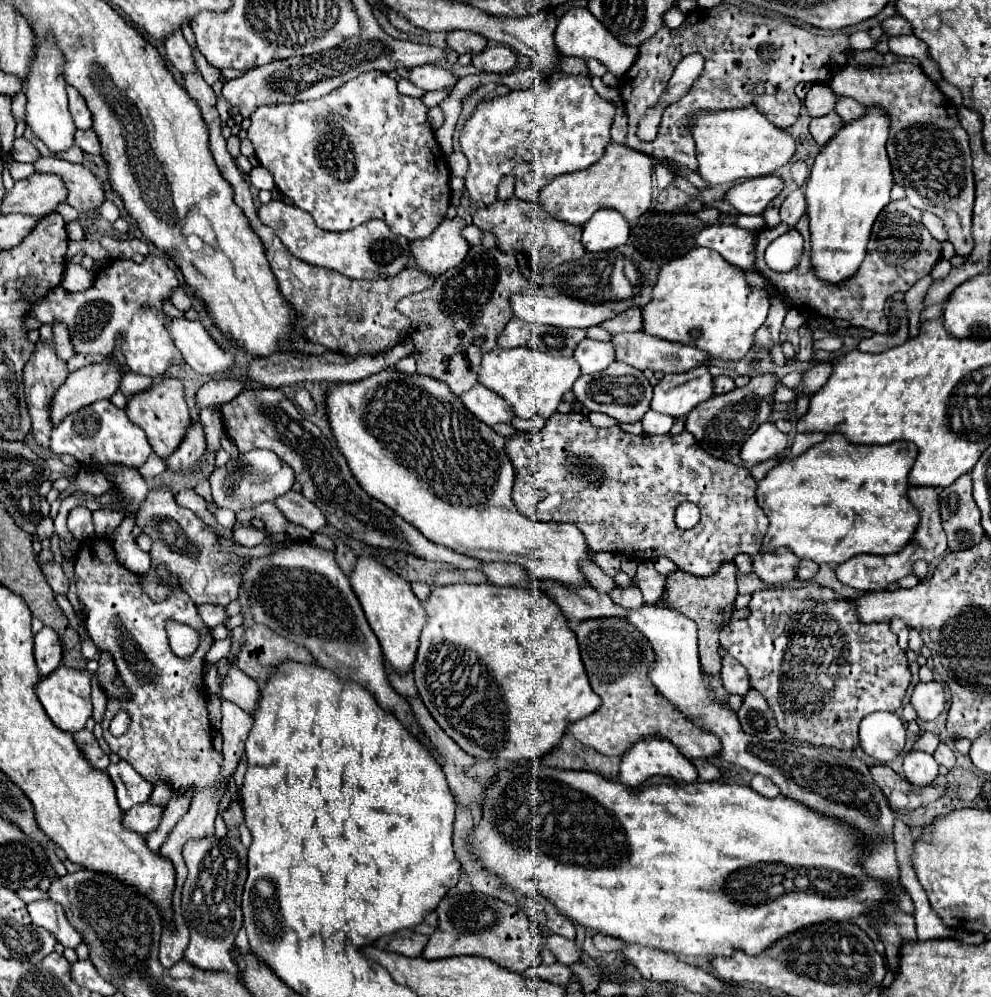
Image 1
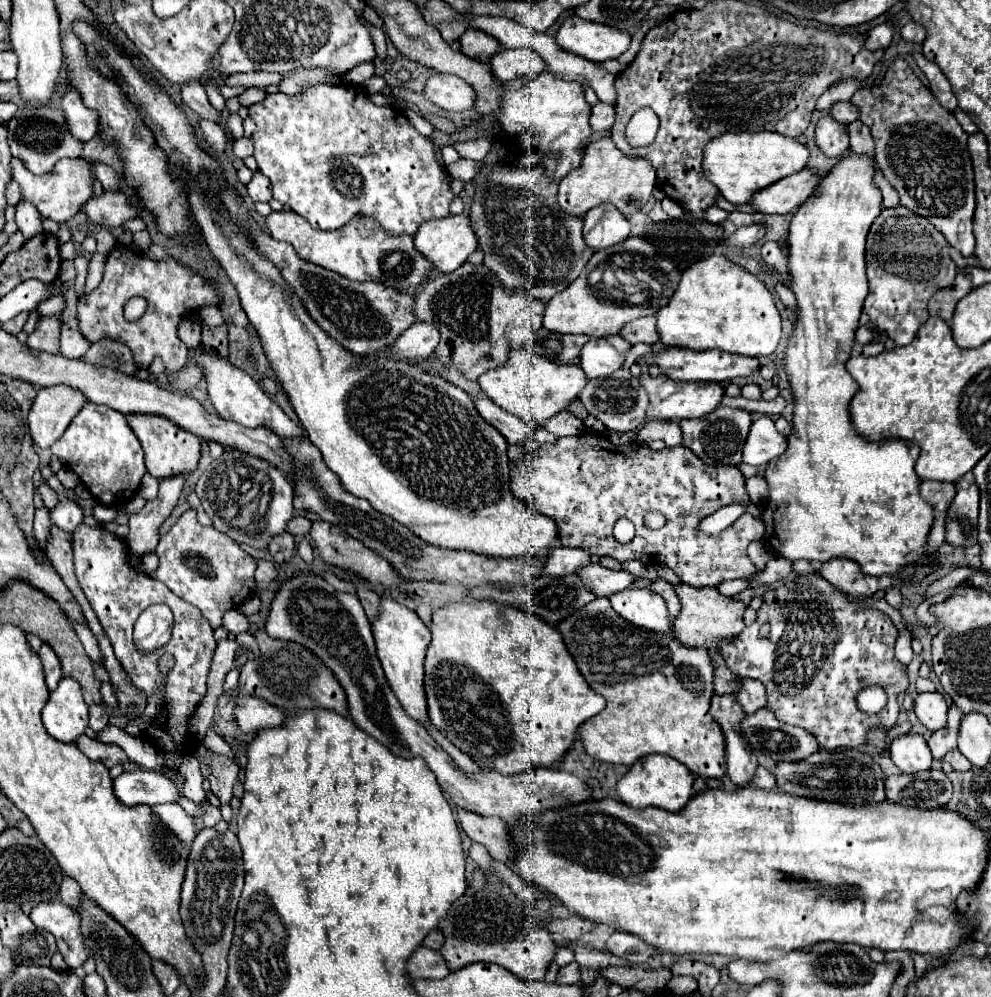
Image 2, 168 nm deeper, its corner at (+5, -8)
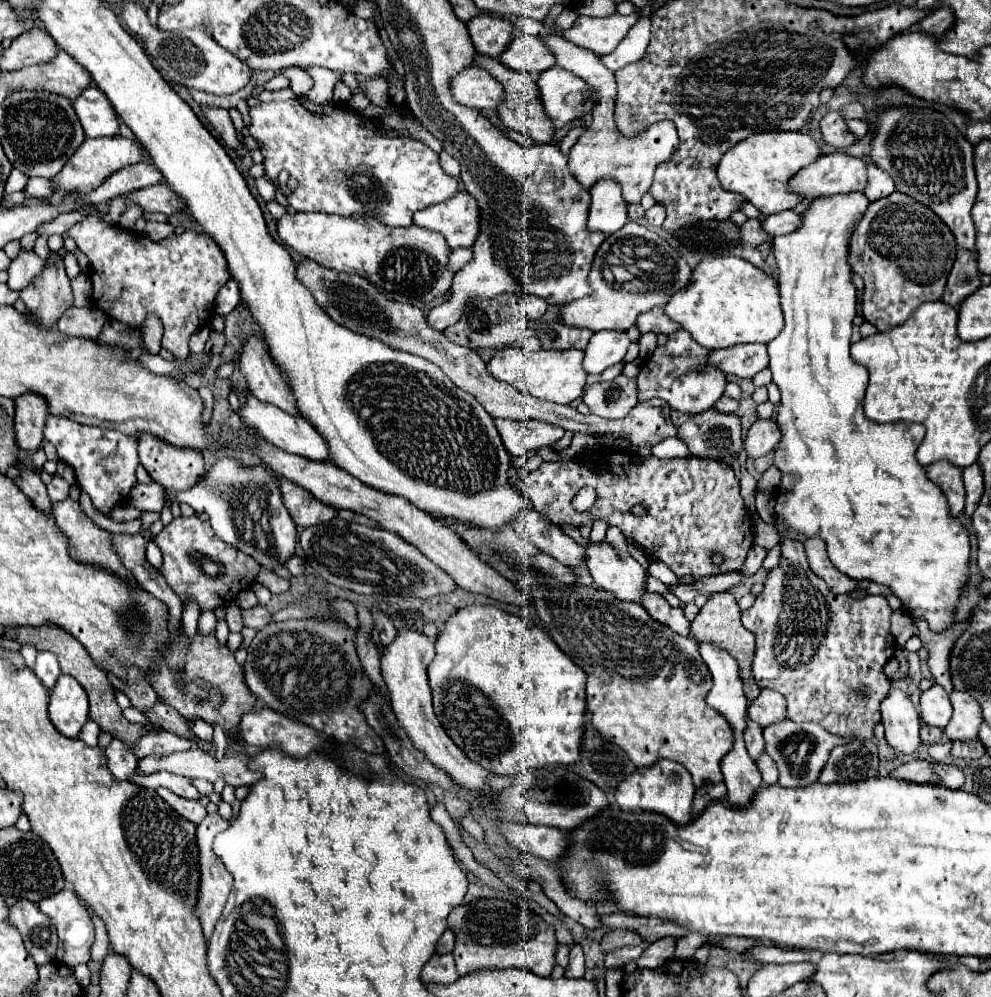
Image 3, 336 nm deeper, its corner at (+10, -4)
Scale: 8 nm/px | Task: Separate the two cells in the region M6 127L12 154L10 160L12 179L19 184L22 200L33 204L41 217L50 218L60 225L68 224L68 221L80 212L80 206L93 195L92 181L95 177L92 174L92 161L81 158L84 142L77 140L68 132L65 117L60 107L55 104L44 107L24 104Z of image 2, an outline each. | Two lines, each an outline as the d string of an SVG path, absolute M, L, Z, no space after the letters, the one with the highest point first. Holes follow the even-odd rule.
M26 105L20 107L14 118L6 124L8 143L12 157L19 159L23 166L33 175L52 172L59 160L79 159L82 156L83 144L68 132L65 117L58 105L44 107Z
M12 157L10 160L12 179L18 182L20 194L24 202L30 202L37 208L41 217L50 218L58 224L66 223L80 212L80 206L93 195L92 181L95 178L92 174L92 161L65 158L59 160L52 172L43 175L33 175L29 172L19 159Z

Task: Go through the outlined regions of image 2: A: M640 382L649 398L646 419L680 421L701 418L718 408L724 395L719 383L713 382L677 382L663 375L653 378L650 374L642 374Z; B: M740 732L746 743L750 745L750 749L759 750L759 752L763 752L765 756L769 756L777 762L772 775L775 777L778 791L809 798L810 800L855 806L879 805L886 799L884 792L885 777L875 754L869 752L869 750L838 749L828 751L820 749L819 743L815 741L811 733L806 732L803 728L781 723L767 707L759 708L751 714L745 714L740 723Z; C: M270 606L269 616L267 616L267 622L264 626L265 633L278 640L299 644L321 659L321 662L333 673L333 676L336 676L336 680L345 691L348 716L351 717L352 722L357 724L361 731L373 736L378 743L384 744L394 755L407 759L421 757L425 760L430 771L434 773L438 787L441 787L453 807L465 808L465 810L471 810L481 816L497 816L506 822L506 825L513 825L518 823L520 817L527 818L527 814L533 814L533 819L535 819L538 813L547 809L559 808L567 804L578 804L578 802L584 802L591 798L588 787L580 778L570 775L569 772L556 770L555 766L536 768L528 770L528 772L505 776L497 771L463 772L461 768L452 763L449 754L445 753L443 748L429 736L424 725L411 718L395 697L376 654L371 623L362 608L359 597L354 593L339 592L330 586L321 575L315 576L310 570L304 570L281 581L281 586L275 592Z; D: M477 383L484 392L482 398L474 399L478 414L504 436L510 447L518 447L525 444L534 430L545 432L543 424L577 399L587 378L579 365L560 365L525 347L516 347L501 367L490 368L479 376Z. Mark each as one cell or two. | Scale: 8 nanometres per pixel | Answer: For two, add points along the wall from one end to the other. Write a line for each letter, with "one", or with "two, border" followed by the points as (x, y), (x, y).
A: one
B: two, border (819, 750), (802, 759), (794, 761), (780, 760), (777, 763)
C: one
D: two, border (484, 395), (487, 395), (499, 406), (516, 417), (529, 422), (534, 429)

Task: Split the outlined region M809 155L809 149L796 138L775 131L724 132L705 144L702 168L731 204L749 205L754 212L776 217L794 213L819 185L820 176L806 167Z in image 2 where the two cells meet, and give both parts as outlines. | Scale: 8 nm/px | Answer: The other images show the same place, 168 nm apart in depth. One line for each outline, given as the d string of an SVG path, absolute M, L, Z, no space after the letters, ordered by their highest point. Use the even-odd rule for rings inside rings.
M775 131L724 132L716 138L711 138L703 148L702 168L709 182L718 188L718 193L724 196L731 204L748 205L753 194L766 186L778 182L791 174L803 170L809 160L809 149L796 138L790 138Z
M805 167L796 174L786 176L758 190L753 194L748 205L754 212L773 217L794 213L797 207L802 206L812 196L819 181L820 176Z

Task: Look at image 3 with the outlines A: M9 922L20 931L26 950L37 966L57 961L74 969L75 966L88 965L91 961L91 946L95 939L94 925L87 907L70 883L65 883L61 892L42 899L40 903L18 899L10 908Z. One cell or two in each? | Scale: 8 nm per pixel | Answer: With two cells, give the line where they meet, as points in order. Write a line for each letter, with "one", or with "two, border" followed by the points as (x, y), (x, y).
A: two, border (37, 903), (36, 905), (51, 920), (56, 930), (55, 960)

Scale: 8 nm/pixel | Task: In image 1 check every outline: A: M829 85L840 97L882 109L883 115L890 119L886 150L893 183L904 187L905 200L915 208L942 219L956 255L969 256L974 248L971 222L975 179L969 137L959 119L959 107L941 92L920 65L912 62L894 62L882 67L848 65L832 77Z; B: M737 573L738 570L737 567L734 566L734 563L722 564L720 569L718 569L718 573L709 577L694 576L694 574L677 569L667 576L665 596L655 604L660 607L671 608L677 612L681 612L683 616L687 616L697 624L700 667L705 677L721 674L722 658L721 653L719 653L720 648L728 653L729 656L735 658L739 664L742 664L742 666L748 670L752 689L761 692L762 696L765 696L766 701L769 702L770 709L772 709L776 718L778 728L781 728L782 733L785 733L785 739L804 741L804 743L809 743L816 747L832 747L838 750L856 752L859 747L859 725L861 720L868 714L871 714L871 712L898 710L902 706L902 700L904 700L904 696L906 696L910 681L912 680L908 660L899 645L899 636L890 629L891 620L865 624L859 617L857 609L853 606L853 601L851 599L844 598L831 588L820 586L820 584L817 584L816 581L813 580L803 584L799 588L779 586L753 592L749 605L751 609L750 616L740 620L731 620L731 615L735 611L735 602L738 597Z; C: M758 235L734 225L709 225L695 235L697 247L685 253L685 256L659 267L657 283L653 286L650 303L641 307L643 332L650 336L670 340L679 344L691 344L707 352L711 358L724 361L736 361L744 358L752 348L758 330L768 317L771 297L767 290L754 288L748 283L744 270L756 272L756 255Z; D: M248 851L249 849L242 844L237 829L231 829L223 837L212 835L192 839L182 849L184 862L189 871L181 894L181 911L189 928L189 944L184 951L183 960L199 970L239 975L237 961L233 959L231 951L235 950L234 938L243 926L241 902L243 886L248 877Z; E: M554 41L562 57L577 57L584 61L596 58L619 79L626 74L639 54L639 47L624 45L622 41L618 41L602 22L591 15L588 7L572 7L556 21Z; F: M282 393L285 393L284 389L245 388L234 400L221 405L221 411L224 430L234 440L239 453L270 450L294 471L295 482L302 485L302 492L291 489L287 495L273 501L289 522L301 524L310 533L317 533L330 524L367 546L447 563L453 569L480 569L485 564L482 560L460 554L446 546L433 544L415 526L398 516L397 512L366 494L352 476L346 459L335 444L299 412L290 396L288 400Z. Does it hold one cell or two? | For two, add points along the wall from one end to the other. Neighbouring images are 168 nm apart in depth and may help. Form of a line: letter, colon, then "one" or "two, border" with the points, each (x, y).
A: one
B: two, border (730, 618), (719, 630), (718, 645), (720, 647)
C: two, border (697, 247), (704, 246), (713, 249), (723, 258), (743, 270)
D: one
E: one
F: two, border (300, 493), (324, 514), (327, 523)

